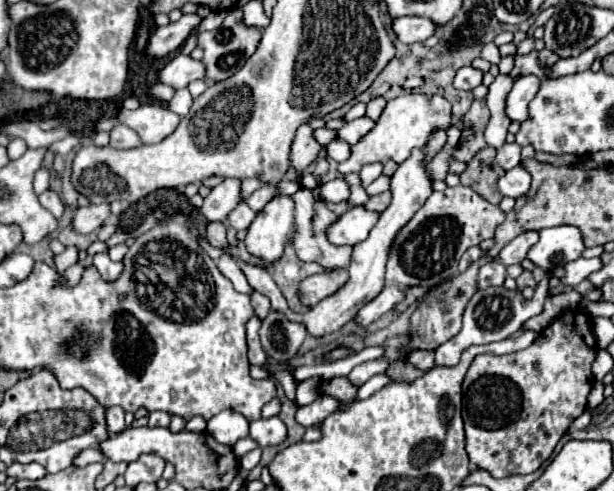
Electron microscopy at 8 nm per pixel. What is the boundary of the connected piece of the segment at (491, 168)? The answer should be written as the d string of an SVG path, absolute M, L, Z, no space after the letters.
M486 147L478 151L466 165L466 171L460 175L460 183L466 187L472 187L478 195L482 195L488 203L498 205L502 201L502 195L496 189L498 177L504 175L504 169L496 163L496 149Z

